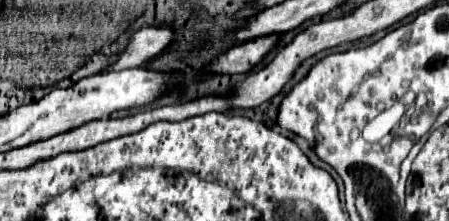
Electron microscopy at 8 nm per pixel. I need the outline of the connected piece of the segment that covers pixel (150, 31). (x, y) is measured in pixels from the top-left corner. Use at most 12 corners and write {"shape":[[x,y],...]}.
{"shape":[[144,26],[108,70],[142,66],[162,52],[172,34],[166,26]]}

